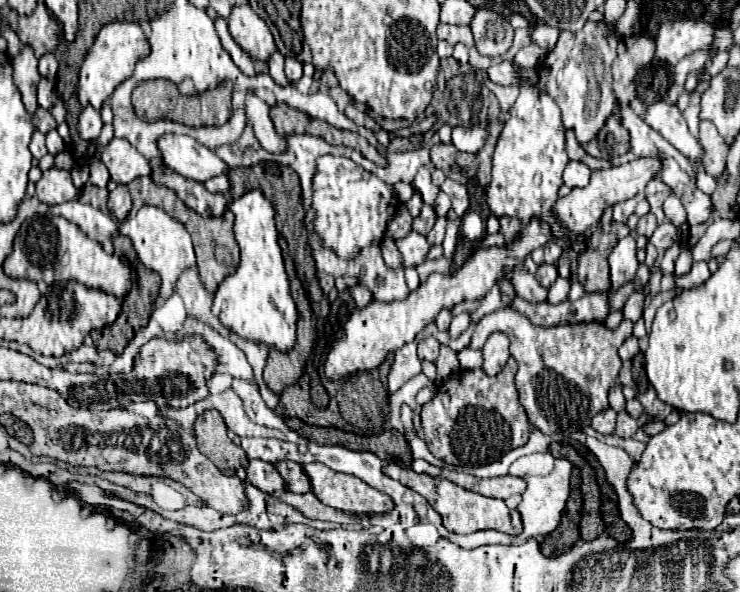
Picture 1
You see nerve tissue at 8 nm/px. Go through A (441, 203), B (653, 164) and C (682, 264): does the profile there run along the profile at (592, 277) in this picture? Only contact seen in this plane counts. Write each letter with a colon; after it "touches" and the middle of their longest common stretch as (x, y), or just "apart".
A: apart
B: touches (601, 217)
C: apart

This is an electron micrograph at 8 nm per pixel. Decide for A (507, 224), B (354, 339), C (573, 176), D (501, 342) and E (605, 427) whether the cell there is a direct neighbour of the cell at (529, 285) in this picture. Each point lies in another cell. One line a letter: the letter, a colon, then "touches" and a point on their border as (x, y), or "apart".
A: apart
B: touches (513, 269)
C: apart
D: apart
E: apart

